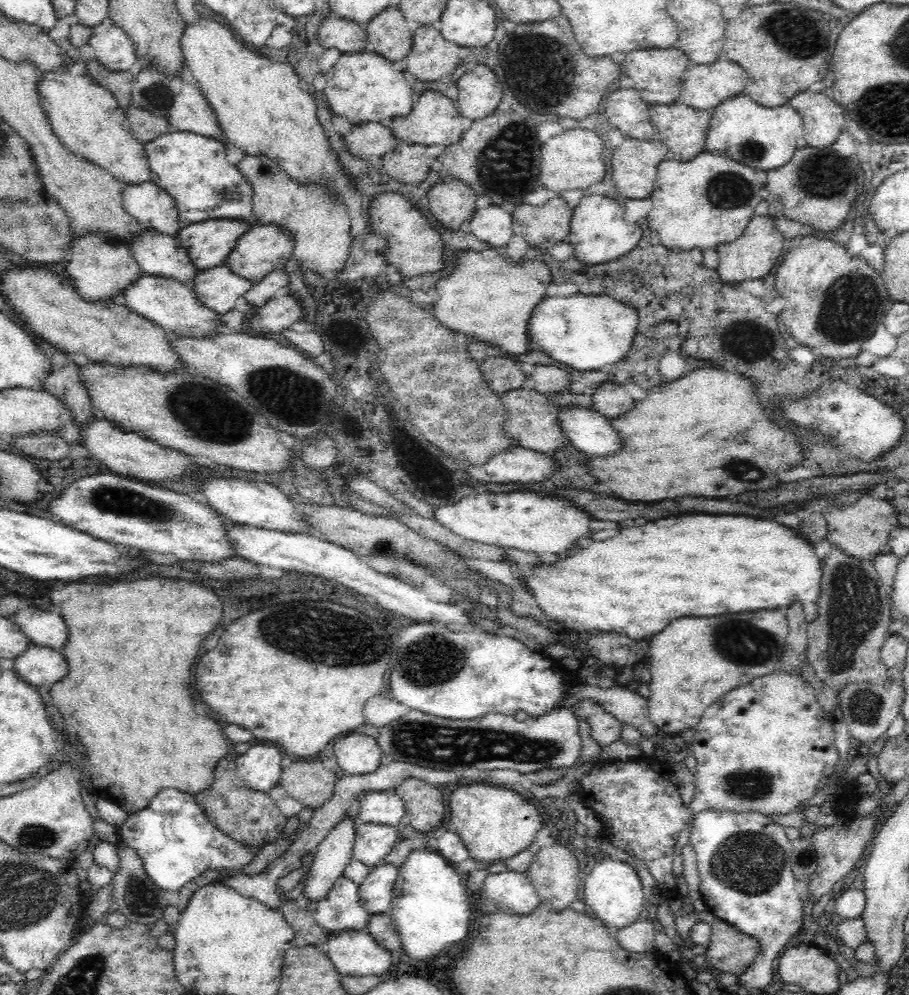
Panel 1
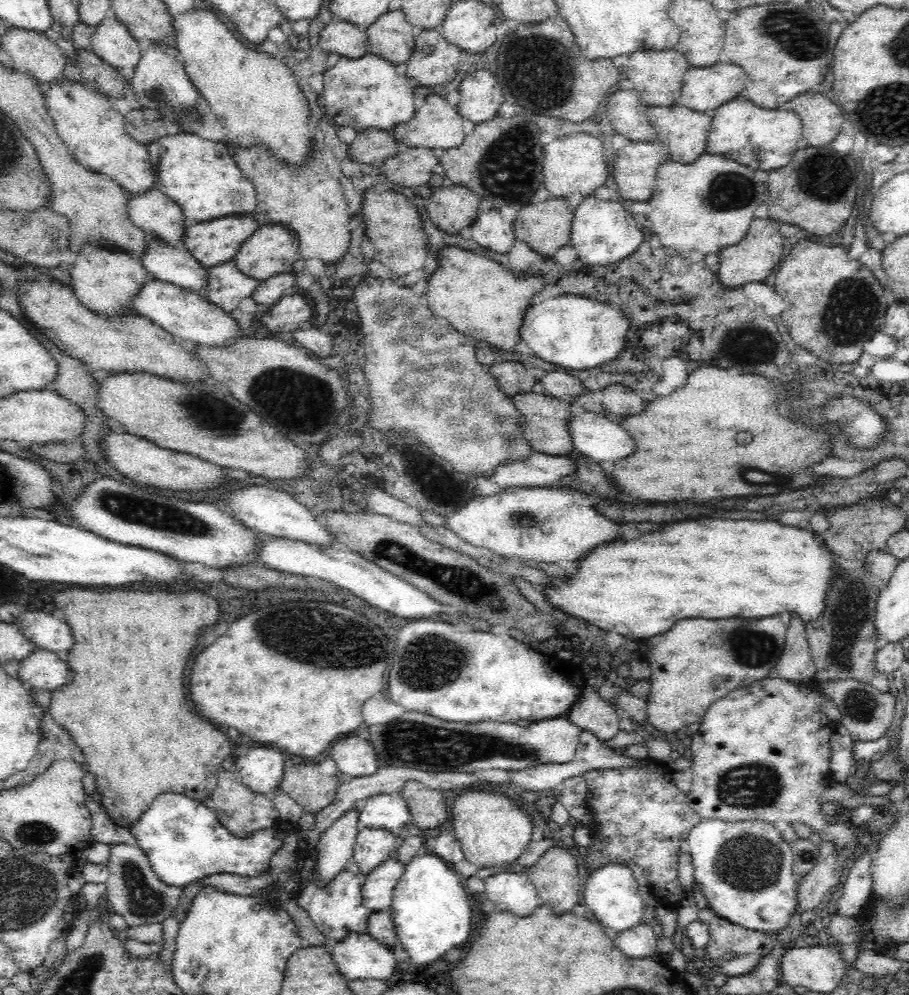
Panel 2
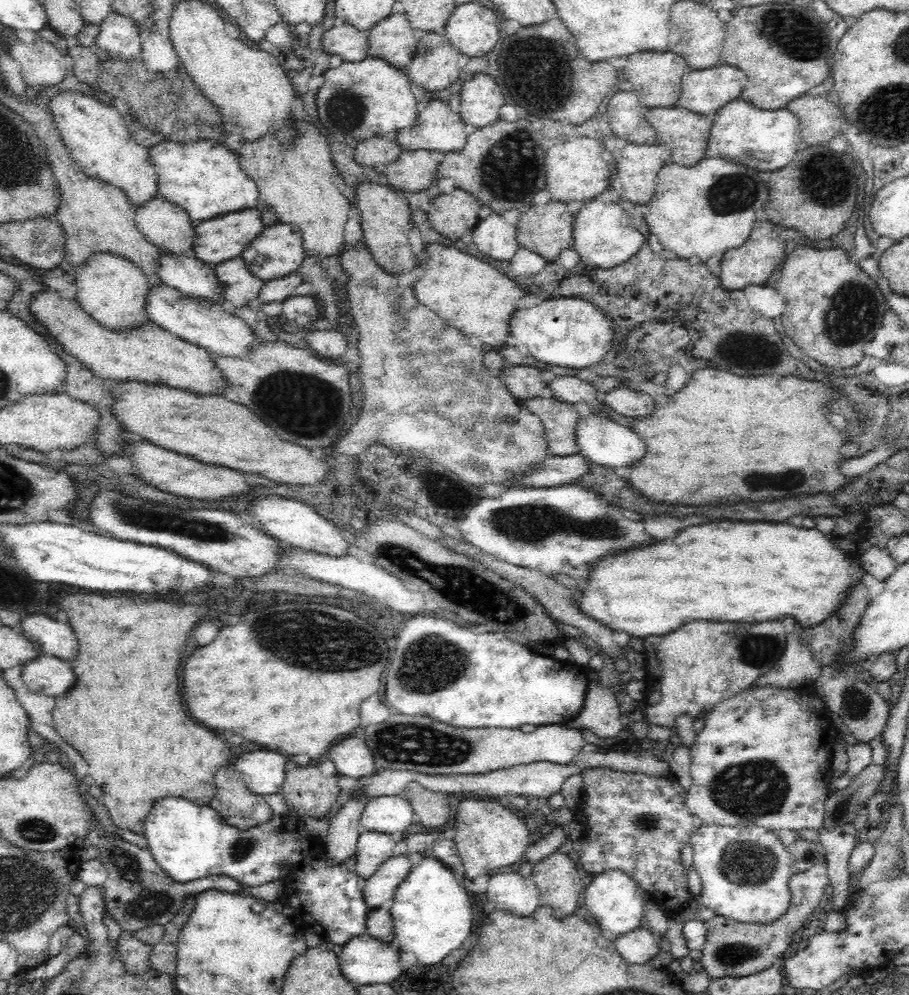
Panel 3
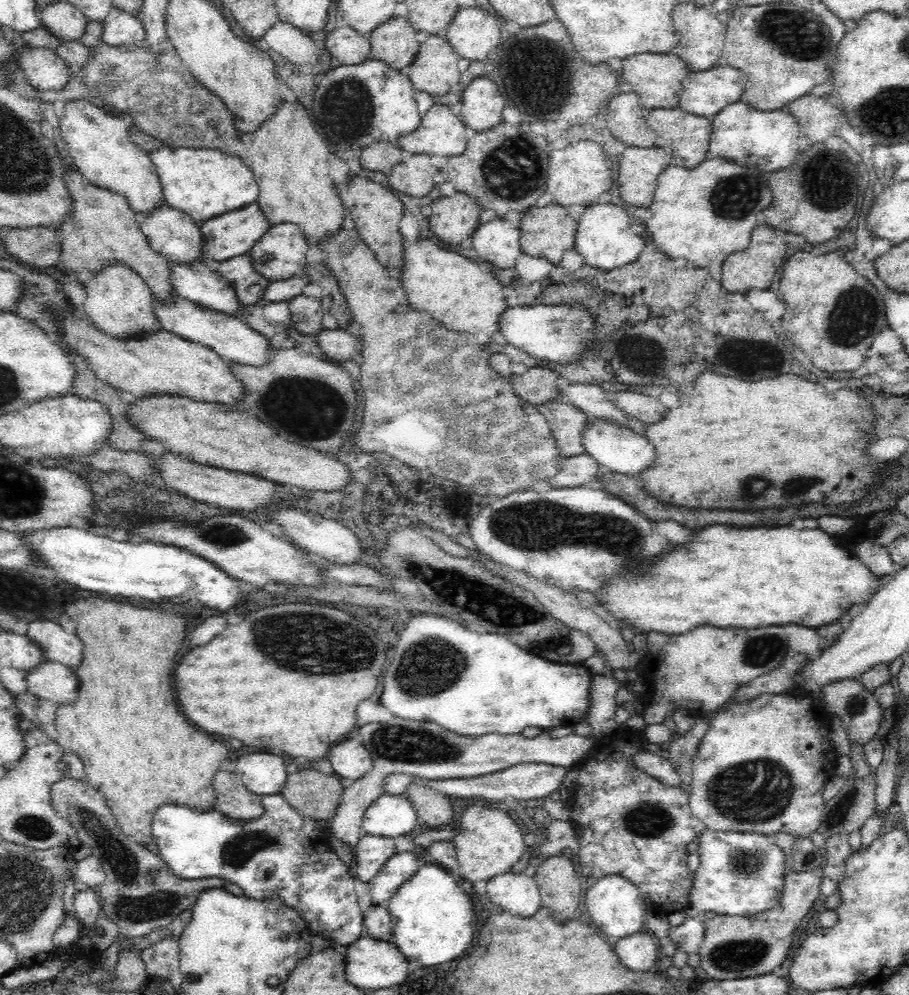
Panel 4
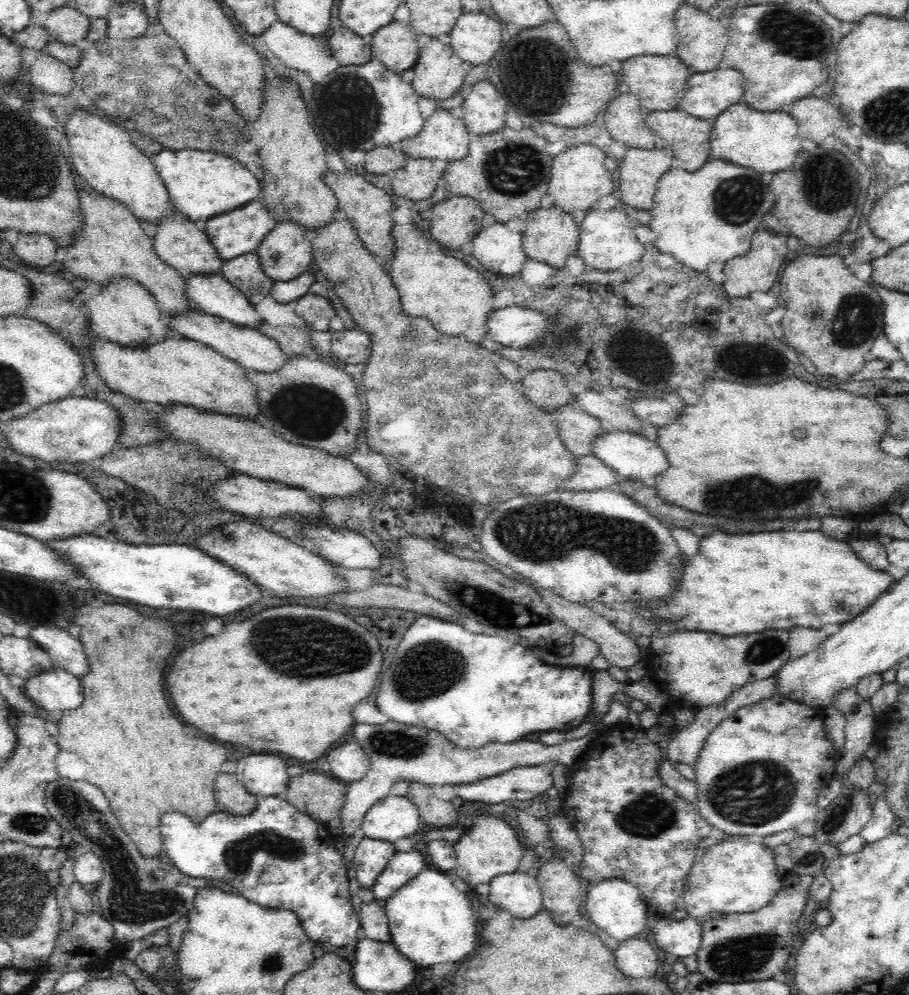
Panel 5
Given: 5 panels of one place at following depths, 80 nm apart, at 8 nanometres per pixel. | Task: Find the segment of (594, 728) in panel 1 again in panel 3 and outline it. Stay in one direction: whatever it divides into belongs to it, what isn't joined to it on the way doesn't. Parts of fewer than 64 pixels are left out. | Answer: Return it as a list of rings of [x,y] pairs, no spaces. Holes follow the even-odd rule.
[[[601,678],[590,680],[584,708],[567,728],[588,729],[598,738],[616,738],[625,730],[614,693],[614,687],[604,686]]]

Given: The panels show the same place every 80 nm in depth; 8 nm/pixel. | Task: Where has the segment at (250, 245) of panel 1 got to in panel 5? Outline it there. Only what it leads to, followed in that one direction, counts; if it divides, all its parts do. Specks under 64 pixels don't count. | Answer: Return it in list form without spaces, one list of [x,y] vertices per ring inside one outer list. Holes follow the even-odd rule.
[[[288,220],[279,221],[256,248],[256,254],[264,274],[273,281],[298,278],[313,263],[310,236],[300,225]]]

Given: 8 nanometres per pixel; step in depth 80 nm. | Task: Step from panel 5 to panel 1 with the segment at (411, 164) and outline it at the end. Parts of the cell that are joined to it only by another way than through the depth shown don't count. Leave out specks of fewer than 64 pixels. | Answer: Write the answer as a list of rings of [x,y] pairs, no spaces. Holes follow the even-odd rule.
[[[398,141],[397,147],[381,158],[383,172],[390,178],[407,185],[424,182],[431,171],[432,162],[432,159],[425,154],[426,147]]]

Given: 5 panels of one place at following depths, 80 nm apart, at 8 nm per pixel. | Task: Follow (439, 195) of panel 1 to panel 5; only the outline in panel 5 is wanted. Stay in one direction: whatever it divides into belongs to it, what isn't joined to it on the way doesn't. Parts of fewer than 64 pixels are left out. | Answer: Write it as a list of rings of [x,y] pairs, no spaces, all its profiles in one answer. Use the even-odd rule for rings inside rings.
[[[454,196],[448,201],[440,201],[432,208],[430,235],[437,246],[446,250],[460,250],[467,242],[472,242],[482,230],[485,212],[470,197]]]

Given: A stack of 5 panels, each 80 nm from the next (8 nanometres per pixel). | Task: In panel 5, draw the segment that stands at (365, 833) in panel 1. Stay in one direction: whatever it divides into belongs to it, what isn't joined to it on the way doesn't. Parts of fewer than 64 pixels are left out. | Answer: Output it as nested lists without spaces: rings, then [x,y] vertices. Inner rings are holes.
[[[364,838],[352,860],[355,877],[360,887],[372,890],[378,875],[395,856],[392,843]]]

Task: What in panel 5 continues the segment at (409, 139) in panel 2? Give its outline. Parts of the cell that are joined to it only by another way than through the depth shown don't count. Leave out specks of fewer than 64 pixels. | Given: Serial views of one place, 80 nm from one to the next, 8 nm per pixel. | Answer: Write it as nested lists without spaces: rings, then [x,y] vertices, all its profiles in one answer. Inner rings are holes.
[[[437,108],[424,121],[421,131],[413,137],[403,140],[403,153],[410,159],[444,160],[452,162],[462,160],[469,153],[470,132],[462,118],[452,116],[449,110]]]

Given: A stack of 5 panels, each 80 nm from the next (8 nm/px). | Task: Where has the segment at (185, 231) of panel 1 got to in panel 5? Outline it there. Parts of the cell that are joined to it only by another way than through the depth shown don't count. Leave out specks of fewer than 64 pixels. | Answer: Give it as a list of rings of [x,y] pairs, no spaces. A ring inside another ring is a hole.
[[[254,200],[254,202],[250,202],[250,204],[242,206],[242,208],[236,208],[232,212],[228,212],[228,214],[219,214],[209,219],[205,233],[213,248],[216,249],[217,256],[226,262],[256,250],[260,240],[264,241],[264,236],[272,232],[272,229],[278,223],[278,220],[270,214],[262,200]]]

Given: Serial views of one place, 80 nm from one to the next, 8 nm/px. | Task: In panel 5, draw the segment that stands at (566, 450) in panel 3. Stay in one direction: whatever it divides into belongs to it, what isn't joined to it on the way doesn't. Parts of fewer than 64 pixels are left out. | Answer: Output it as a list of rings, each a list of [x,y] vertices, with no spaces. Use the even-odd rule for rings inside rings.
[[[570,405],[552,412],[564,446],[576,457],[592,455],[593,440],[608,432],[590,413],[576,411]]]

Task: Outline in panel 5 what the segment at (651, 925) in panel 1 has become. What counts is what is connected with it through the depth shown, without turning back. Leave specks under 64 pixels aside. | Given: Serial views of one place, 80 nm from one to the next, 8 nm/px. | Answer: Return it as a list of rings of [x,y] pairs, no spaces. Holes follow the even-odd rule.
[[[629,938],[621,942],[613,951],[616,956],[616,967],[625,977],[641,979],[658,976],[662,956],[645,939]]]

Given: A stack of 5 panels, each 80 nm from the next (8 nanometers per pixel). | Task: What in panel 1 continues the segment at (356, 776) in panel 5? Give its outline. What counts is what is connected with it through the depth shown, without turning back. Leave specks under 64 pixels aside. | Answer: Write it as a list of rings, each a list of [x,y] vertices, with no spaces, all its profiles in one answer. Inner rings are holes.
[[[352,733],[334,744],[338,767],[346,776],[364,776],[376,772],[384,762],[378,742],[370,736]]]

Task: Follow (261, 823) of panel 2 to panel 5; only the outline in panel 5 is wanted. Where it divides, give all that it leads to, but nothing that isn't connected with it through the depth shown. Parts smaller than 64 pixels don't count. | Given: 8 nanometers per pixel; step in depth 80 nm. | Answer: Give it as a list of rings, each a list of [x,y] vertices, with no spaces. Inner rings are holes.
[[[224,774],[215,782],[216,811],[231,815],[247,815],[255,810],[256,797],[242,784],[236,774]]]

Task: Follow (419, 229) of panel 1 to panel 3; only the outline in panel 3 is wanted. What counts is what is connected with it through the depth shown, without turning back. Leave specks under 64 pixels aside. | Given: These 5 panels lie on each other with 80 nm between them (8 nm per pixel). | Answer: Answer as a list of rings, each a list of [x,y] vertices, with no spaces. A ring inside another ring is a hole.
[[[358,182],[355,188],[354,198],[360,209],[360,226],[362,237],[366,241],[366,248],[372,253],[375,262],[386,273],[398,275],[415,270],[418,257],[412,251],[406,234],[404,224],[415,221],[411,208],[402,194],[396,194],[396,190],[390,190],[390,186],[372,182]]]

